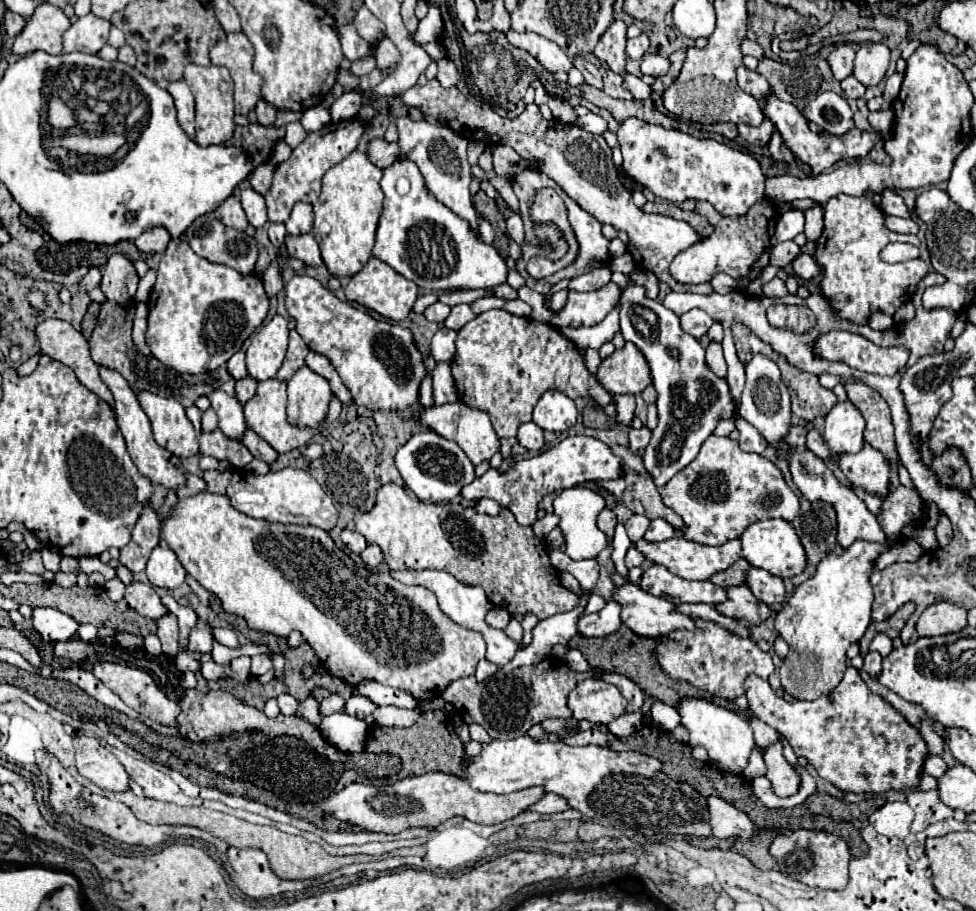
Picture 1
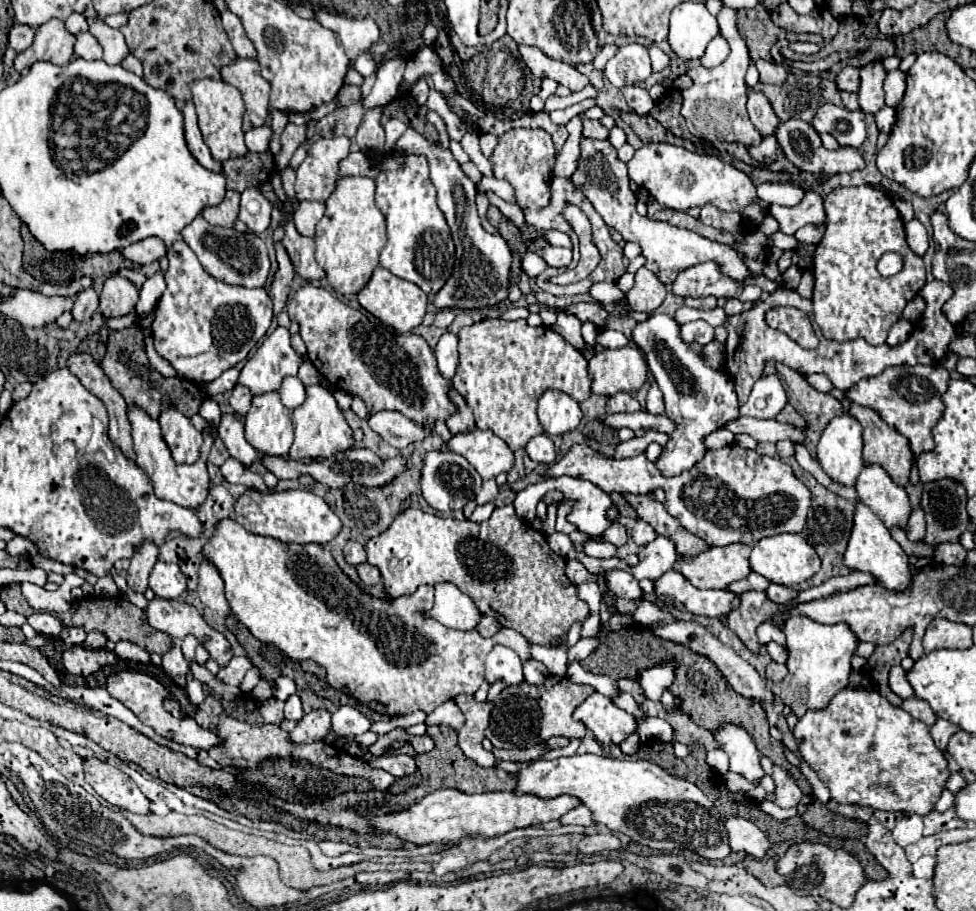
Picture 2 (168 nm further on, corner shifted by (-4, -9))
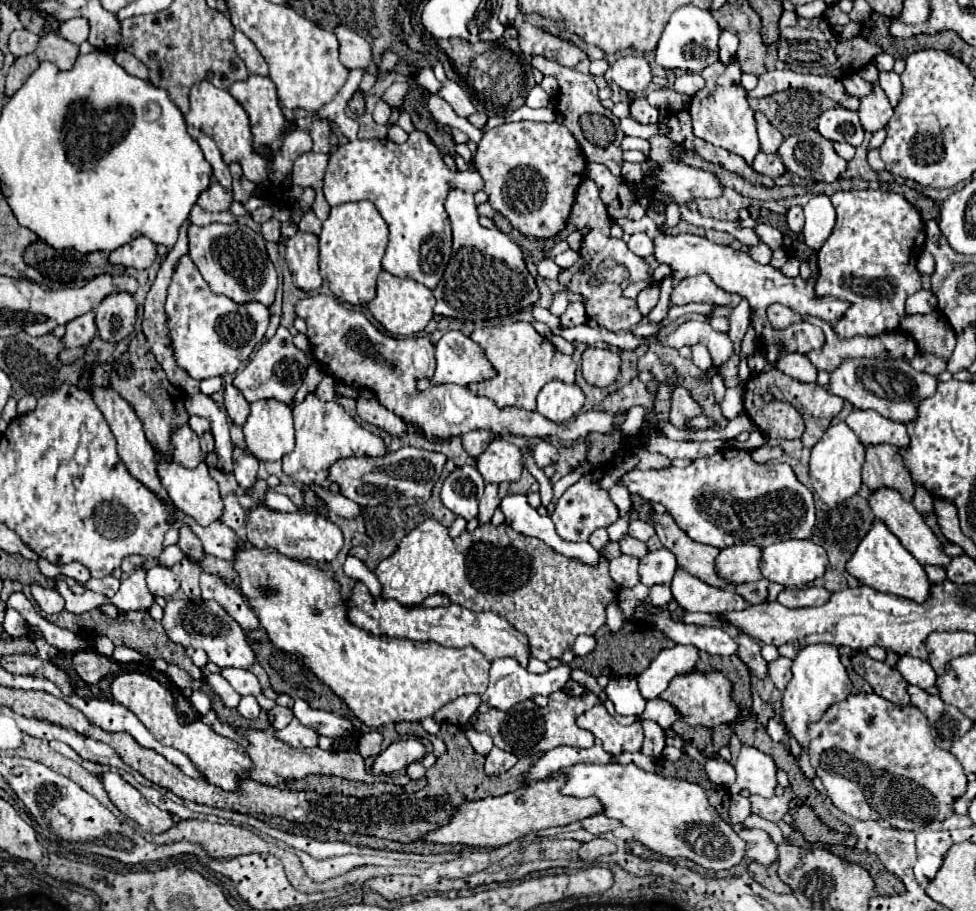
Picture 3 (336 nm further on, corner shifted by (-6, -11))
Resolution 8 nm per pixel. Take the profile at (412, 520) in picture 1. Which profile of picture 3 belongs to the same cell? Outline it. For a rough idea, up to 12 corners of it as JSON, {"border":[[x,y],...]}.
{"border":[[434,519],[376,567],[382,597],[442,593],[560,659],[618,583],[510,525]]}

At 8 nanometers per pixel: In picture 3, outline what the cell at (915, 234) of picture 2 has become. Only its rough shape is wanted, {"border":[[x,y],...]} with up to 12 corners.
{"border":[[924,251],[918,259],[922,275],[934,273],[934,257]]}

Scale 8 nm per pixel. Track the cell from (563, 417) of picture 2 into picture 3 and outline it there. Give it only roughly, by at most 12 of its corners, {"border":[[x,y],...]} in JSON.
{"border":[[548,381],[538,413],[566,423],[584,405],[582,389]]}

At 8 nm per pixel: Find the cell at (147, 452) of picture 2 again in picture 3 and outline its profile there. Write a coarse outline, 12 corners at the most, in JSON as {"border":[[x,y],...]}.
{"border":[[156,453],[158,475],[178,511],[202,527],[224,503],[206,463],[194,471]]}

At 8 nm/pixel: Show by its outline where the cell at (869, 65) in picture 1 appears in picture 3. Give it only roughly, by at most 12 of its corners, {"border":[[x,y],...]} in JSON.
{"border":[[876,85],[860,99],[866,131],[884,129],[892,117],[886,93]]}

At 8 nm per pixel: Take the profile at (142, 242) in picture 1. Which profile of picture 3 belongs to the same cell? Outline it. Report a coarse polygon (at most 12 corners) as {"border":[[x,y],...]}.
{"border":[[138,237],[108,255],[108,263],[148,269],[156,245]]}

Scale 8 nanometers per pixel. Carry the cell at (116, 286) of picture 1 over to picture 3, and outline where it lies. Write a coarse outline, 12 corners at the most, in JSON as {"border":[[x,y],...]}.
{"border":[[128,293],[96,309],[102,341],[120,343],[134,331],[136,303]]}

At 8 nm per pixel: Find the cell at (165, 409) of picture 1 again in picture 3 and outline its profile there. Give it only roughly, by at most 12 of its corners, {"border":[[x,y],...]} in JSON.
{"border":[[188,425],[174,431],[174,461],[194,469],[204,461]]}

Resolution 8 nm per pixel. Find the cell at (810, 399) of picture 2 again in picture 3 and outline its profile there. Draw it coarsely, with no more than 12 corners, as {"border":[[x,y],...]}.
{"border":[[766,373],[776,400],[800,409],[814,447],[844,401],[818,383]]}

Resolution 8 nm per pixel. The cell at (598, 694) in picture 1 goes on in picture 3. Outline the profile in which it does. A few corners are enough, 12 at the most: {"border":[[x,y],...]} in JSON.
{"border":[[602,705],[578,717],[606,753],[640,751],[644,733],[636,721],[620,725]]}

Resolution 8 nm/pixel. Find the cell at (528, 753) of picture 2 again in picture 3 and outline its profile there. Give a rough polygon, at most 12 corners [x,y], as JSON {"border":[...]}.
{"border":[[498,747],[486,755],[484,773],[500,775],[516,765],[516,755]]}

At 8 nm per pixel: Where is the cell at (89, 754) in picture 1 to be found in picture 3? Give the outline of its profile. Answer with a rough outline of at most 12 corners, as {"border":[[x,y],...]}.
{"border":[[114,771],[102,783],[112,803],[144,833],[164,833],[174,821]]}

